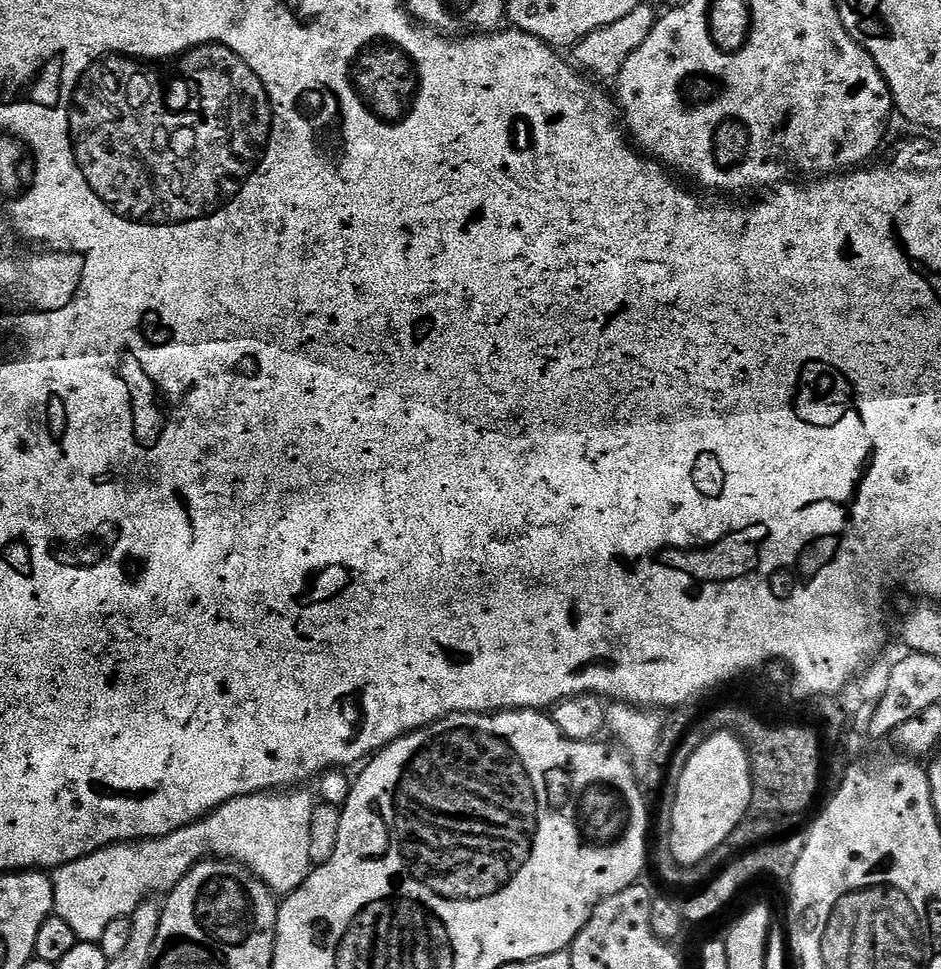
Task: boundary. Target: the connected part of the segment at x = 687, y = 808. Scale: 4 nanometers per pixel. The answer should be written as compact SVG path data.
M716 730L705 735L704 741L690 754L682 774L674 781L676 797L672 800L672 829L668 832L668 848L671 859L682 865L697 864L709 856L749 815L752 803L752 763L748 760L748 750L741 737L731 730Z

